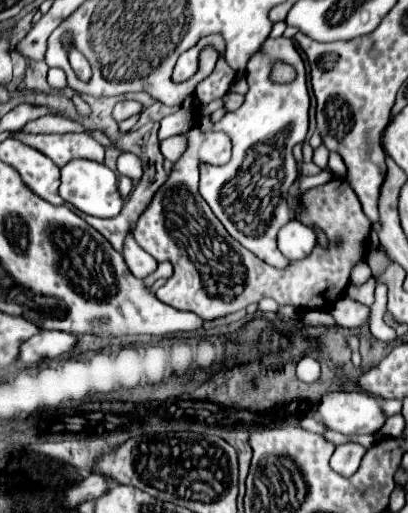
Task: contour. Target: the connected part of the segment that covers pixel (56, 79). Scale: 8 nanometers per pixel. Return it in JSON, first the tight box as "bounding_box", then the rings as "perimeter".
{"bounding_box":[49,67,67,89],"perimeter":[[[51,67],[49,69],[49,85],[53,87],[53,89],[63,89],[65,85],[67,85],[67,81],[65,81],[65,73],[61,71],[61,69],[57,69],[57,67]]]}

